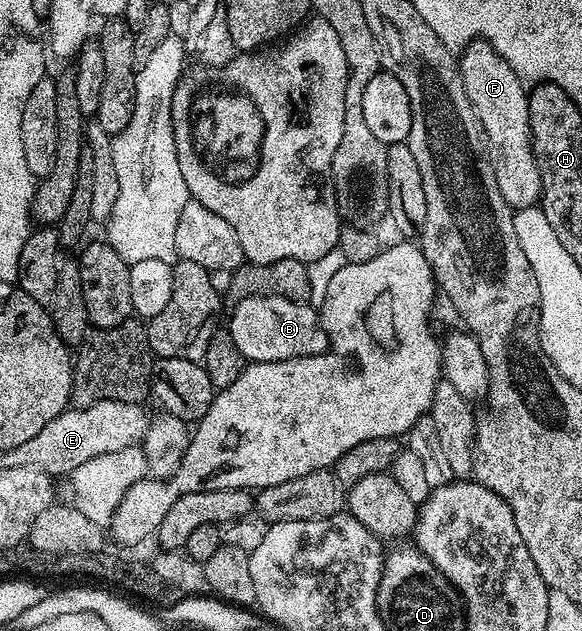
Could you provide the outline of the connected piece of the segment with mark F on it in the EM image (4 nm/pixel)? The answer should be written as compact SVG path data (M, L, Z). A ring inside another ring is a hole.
M471 41L458 58L460 76L464 80L464 92L472 100L476 116L484 124L486 149L490 152L490 163L496 172L496 184L500 184L500 196L514 210L524 210L542 197L542 177L532 152L530 125L528 124L527 87L522 78L512 72L508 60L492 48L490 42Z

